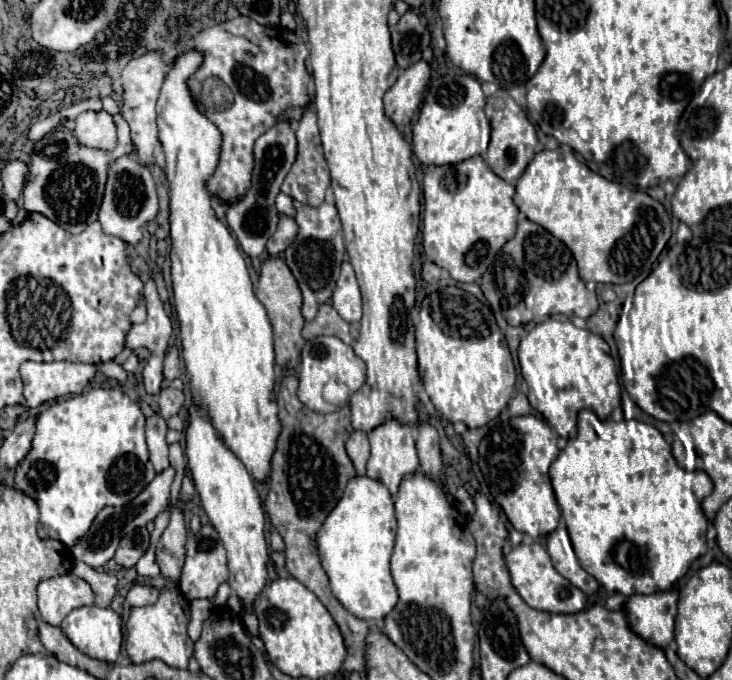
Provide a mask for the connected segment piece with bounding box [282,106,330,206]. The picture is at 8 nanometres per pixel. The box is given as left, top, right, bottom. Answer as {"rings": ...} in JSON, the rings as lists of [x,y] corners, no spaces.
{"rings":[[[310,106],[302,120],[294,122],[294,130],[296,130],[296,140],[298,140],[298,156],[296,162],[292,166],[292,170],[288,172],[284,184],[282,184],[282,192],[288,194],[292,200],[300,202],[300,204],[308,204],[308,206],[320,206],[326,198],[326,190],[330,186],[330,174],[328,174],[328,166],[322,154],[322,142],[320,142],[320,134],[318,134],[318,126],[316,126],[316,112]]]}

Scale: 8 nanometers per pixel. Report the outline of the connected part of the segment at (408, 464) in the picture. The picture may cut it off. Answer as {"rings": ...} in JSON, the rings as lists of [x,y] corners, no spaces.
{"rings":[[[392,420],[392,422],[386,422],[378,428],[374,428],[368,434],[368,440],[372,446],[372,456],[368,460],[368,474],[366,476],[380,480],[390,490],[390,494],[396,496],[398,486],[404,480],[404,476],[416,474],[420,468],[420,462],[416,456],[416,446],[414,446],[416,444],[414,442],[414,430],[412,430],[412,426],[402,426],[396,420]]]}

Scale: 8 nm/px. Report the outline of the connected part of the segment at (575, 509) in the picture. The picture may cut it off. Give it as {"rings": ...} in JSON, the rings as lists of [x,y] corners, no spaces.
{"rings":[[[582,410],[578,414],[578,436],[574,440],[570,440],[568,446],[552,462],[550,480],[552,480],[552,488],[554,488],[554,494],[556,494],[556,500],[558,500],[558,506],[561,510],[561,518],[557,528],[560,528],[560,526],[568,528],[568,538],[570,538],[572,546],[576,548],[576,556],[578,556],[582,568],[588,574],[592,574],[606,588],[606,592],[610,592],[610,594],[620,592],[624,596],[632,596],[632,594],[654,594],[654,592],[672,590],[674,584],[688,572],[692,562],[706,554],[706,528],[708,528],[708,522],[706,522],[706,514],[702,510],[702,501],[712,493],[713,482],[704,471],[688,472],[680,468],[676,464],[676,460],[672,456],[672,448],[666,444],[664,436],[650,424],[634,422],[634,420],[630,420],[630,422],[626,422],[626,420],[620,420],[620,422],[598,420],[598,416],[592,410]]]}

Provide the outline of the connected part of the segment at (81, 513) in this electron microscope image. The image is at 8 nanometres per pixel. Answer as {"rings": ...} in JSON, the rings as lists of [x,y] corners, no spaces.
{"rings":[[[92,388],[72,398],[46,406],[36,420],[36,432],[28,456],[18,464],[16,490],[36,500],[40,508],[40,538],[54,538],[72,548],[92,526],[96,514],[108,504],[126,504],[154,478],[148,446],[144,440],[144,414],[120,388]]]}

